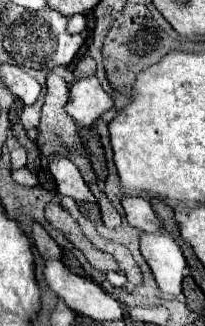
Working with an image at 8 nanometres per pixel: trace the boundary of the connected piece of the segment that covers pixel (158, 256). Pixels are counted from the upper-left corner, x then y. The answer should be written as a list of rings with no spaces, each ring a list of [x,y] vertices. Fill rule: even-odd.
[[[164,229],[154,233],[142,233],[140,253],[150,265],[160,291],[172,297],[180,295],[186,257],[180,245],[172,239],[172,235],[168,235]]]

